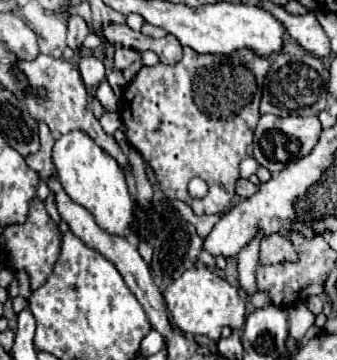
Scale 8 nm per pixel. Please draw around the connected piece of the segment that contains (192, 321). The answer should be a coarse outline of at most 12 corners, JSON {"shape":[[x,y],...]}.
{"shape":[[205,265],[163,291],[173,323],[191,335],[241,329],[245,301]]}

